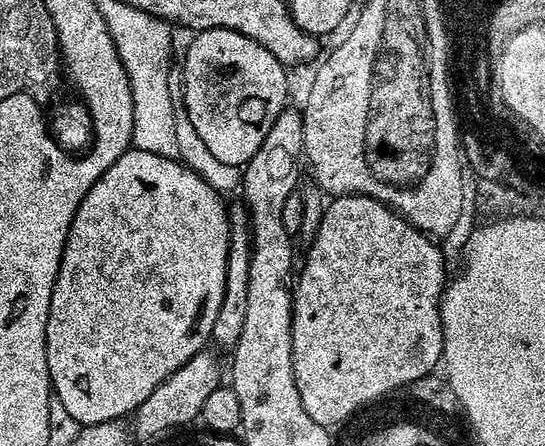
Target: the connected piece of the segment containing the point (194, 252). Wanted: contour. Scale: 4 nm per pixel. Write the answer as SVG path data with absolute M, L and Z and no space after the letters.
M130 148L86 192L82 204L78 204L78 212L74 212L74 220L70 224L70 232L66 236L66 248L62 252L62 264L58 268L58 276L54 284L54 292L50 296L50 312L46 320L46 364L48 375L52 381L52 392L55 401L80 426L102 424L106 420L123 419L131 415L186 360L190 360L198 351L209 345L214 320L218 320L218 308L222 308L222 292L226 288L226 256L228 255L228 216L229 207L224 207L225 200L217 190L196 174L190 167L175 158L156 155Z

